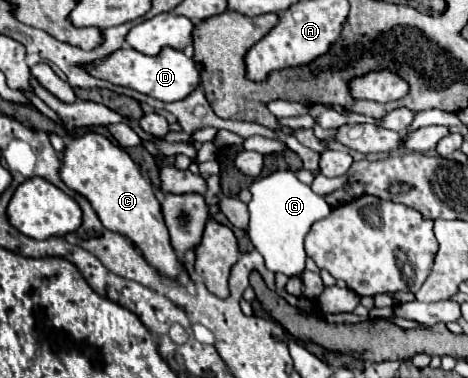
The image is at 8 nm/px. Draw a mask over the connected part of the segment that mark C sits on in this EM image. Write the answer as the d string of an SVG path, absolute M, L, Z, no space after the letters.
M97 133L73 137L63 149L59 175L69 189L89 199L101 223L109 231L131 239L143 253L143 257L149 261L149 265L153 265L159 273L167 277L177 277L181 273L183 267L175 249L171 247L169 231L165 227L161 205L155 199L151 181L141 175L141 169L135 165L127 151Z

